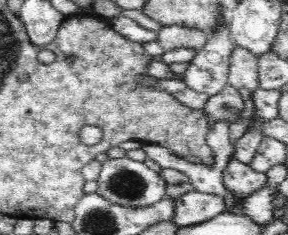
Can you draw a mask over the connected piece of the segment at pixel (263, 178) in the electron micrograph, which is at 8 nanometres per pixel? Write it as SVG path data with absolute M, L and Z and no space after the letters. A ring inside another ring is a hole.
M233 157L223 170L223 182L236 198L252 198L251 194L267 182L267 175Z

